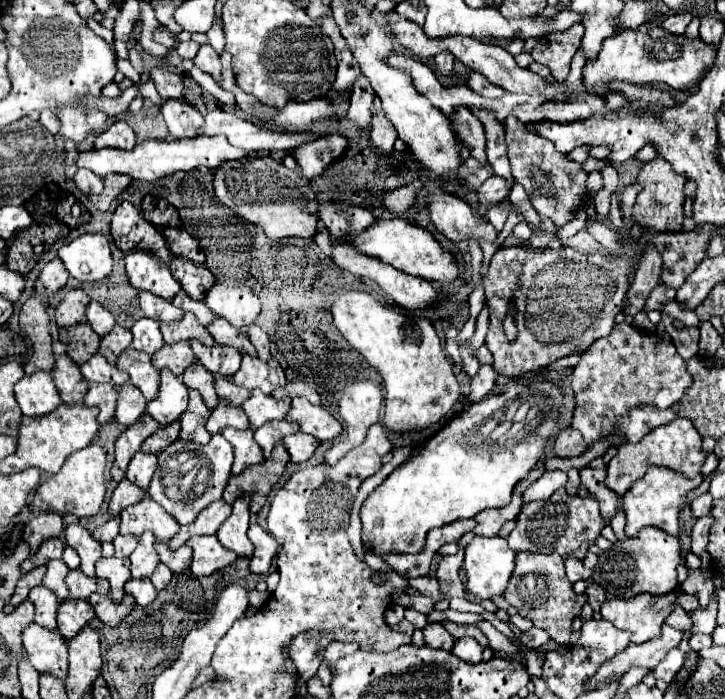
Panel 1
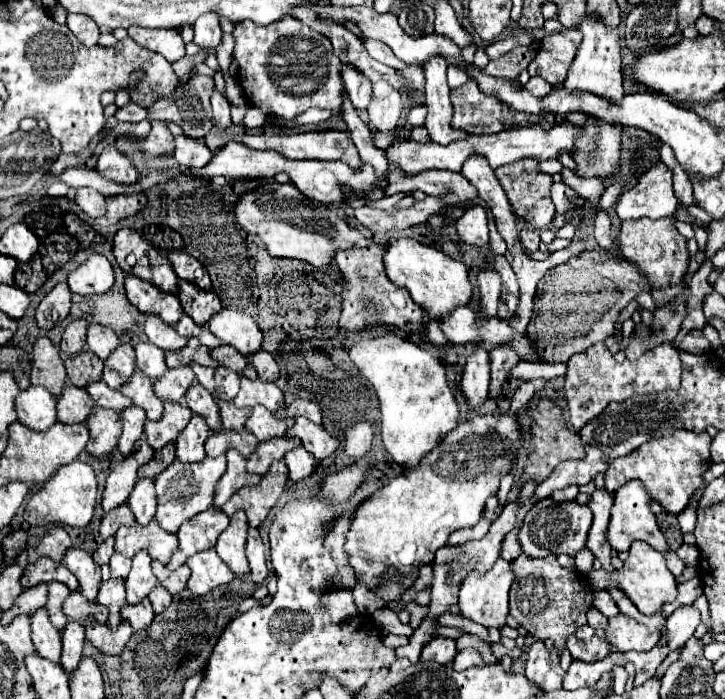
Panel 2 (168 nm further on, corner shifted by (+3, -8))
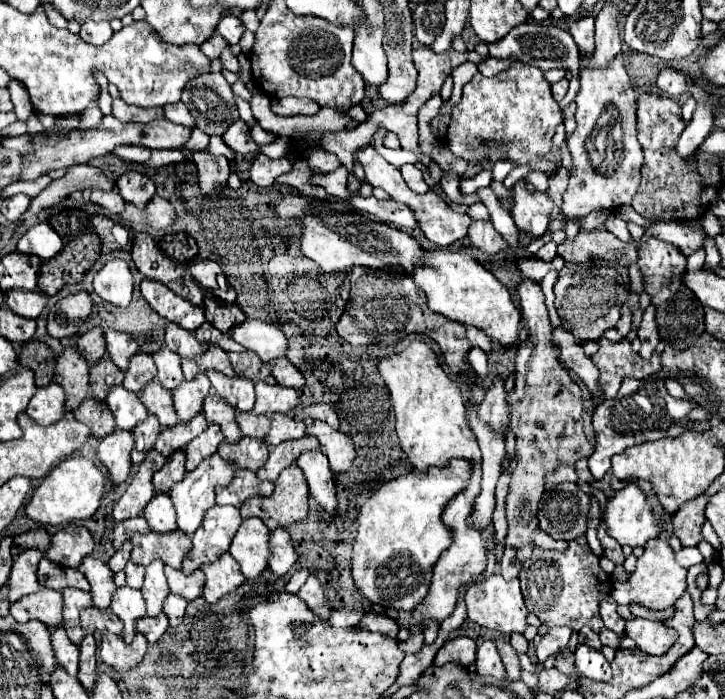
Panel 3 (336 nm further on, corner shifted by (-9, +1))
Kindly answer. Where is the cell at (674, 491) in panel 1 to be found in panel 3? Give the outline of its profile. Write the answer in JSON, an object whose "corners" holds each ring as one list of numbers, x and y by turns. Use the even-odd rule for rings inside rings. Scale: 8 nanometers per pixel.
{"corners":[[636,481,620,489,606,505,608,535,620,545,644,545,648,539,660,535,652,505]]}

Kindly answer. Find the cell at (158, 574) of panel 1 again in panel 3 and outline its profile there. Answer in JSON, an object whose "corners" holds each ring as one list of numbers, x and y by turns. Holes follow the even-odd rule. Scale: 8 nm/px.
{"corners":[[170,593,170,595,166,597,166,601,164,601,164,613,168,615,170,625,178,625,178,623,182,621,186,605,188,605,188,601,186,601,184,597,180,597,180,595]]}

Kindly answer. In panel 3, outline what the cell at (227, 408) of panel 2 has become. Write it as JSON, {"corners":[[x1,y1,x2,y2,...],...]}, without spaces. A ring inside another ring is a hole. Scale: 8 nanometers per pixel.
{"corners":[[236,413,236,421,242,435,258,437,258,439,264,439,270,425,268,415,254,415,254,413]]}

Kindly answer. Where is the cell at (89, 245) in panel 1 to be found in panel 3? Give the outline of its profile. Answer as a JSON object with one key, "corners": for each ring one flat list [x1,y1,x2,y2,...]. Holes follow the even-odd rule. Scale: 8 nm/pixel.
{"corners":[[110,259,94,273,94,291,114,305,126,307,132,299,132,273,124,259]]}

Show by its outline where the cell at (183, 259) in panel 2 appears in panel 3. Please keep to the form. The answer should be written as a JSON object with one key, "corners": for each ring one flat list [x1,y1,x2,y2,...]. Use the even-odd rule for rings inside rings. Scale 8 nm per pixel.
{"corners":[[196,259,196,261,192,261,192,265,188,265,188,269,190,269,190,275,204,287,204,289,212,289,218,297,222,297,222,299,226,299,226,291,222,291,220,287,218,287,218,283,216,283,216,277,222,273,222,269,220,269,220,265,218,263,214,263,214,261,210,261,210,259]]}

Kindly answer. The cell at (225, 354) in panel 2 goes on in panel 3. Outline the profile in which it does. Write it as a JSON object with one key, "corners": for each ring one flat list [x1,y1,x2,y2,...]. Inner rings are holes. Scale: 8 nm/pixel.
{"corners":[[242,351,242,353,228,353,230,363,240,377,248,377,252,381,268,381,270,379,270,367,256,357,252,351]]}

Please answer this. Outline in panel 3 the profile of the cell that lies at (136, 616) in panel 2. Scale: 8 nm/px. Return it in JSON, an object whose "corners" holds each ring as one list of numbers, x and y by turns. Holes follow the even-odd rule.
{"corners":[[160,613,160,617,142,617,140,621,136,621,136,629,146,635,148,643,156,643,160,635,166,631,166,627,168,627,166,613]]}

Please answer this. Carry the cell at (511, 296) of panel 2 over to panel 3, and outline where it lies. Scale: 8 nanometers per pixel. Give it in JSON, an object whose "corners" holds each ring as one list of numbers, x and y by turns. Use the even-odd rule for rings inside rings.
{"corners":[[524,279,516,287,518,299,520,299,520,315,522,315,522,331,520,331,520,345,518,345,518,357,516,357,516,389,514,393,508,395,510,401,510,429,516,435,516,455,518,455,518,467,512,471,512,481,510,481,510,493,506,497,506,515,508,515,508,535,506,535,506,549,500,561,502,575,506,579,518,577,518,571,522,569,522,563,532,555,534,543,530,539,532,531,538,527,536,511,538,511,538,501,544,493,544,477,552,471,558,469,560,465,574,465,582,457,590,457,594,447,584,435,584,419,582,419,582,397,580,397,580,387,572,381,568,371,560,365,558,361,558,349,550,343,550,319,548,311,544,305,544,293,540,285,532,279]]}

